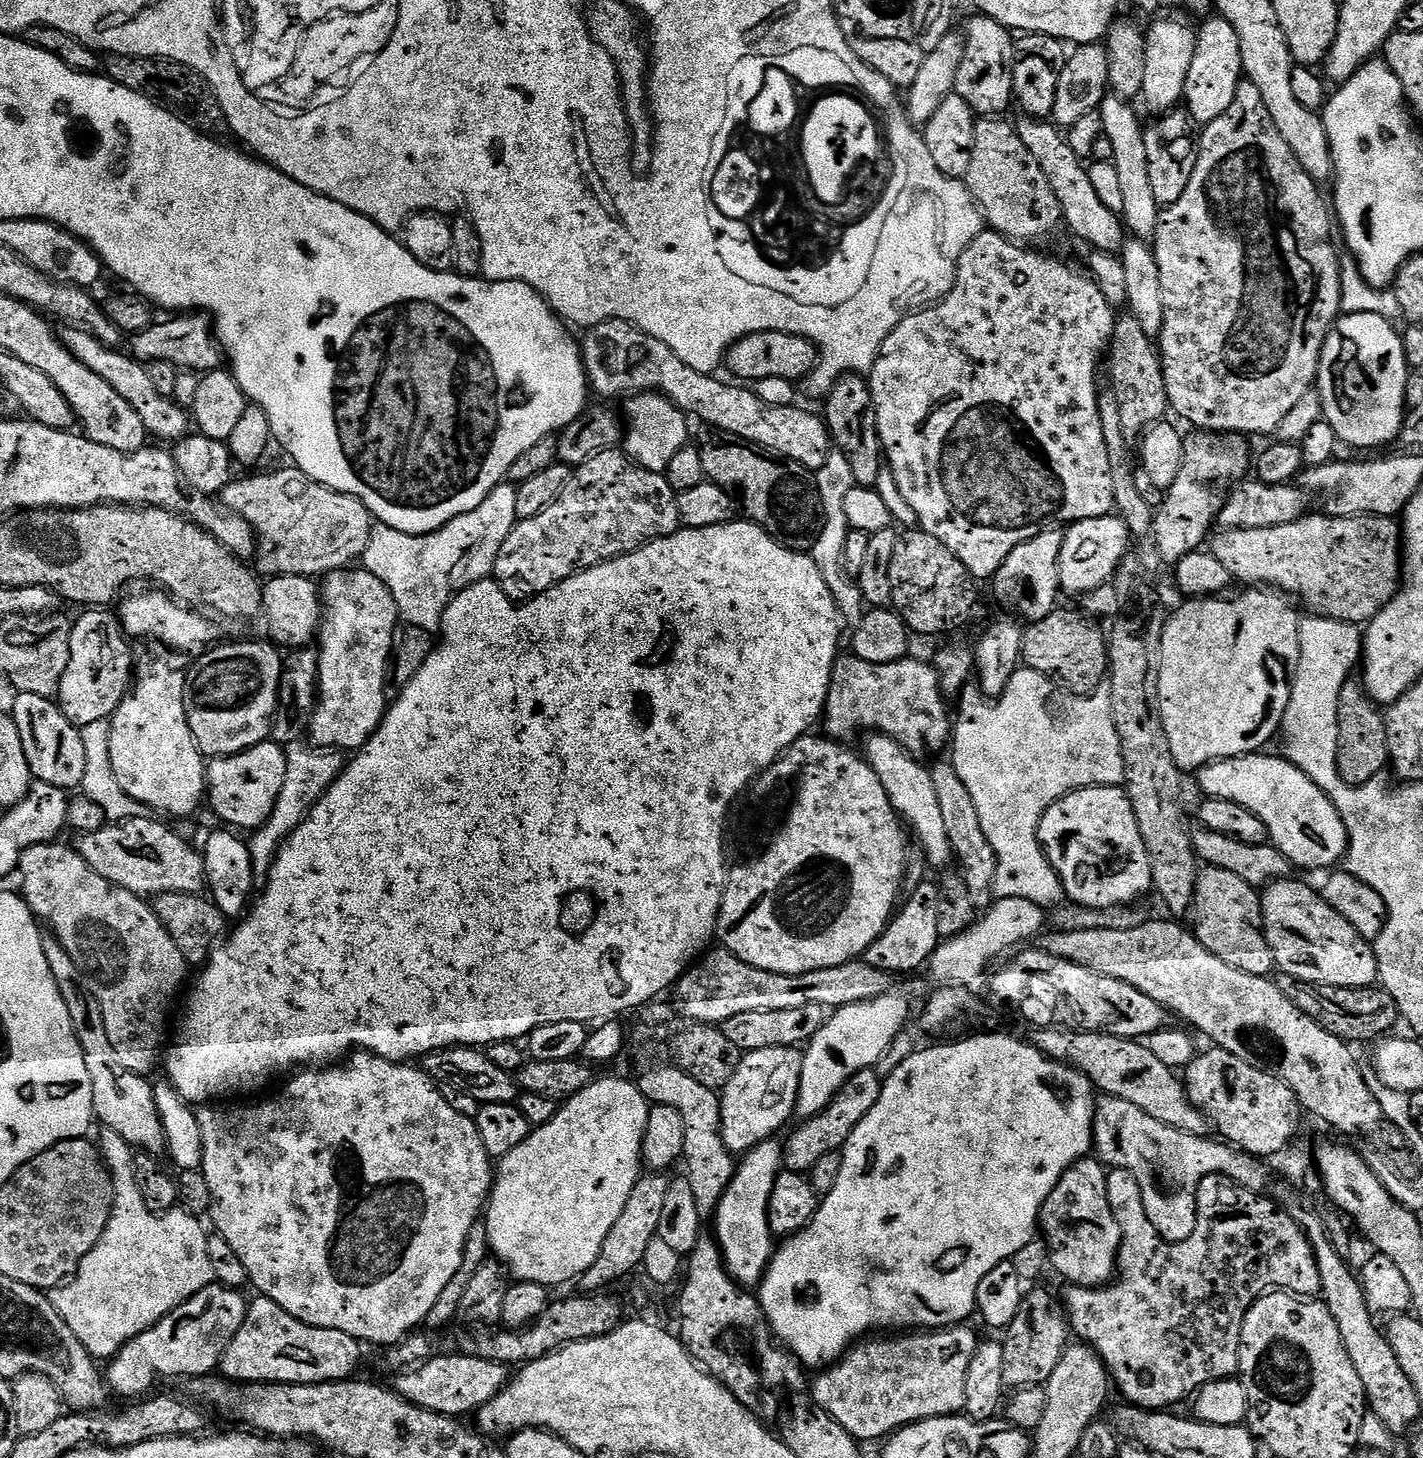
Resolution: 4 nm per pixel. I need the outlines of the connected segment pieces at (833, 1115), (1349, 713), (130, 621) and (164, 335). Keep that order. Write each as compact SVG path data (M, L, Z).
M867 1068L854 1074L854 1078L845 1082L842 1090L838 1090L826 1110L822 1110L817 1116L801 1119L800 1125L789 1134L788 1141L783 1141L783 1167L789 1172L808 1174L811 1173L814 1162L818 1162L818 1158L831 1152L840 1152L850 1134L854 1134L854 1126L858 1126L858 1122L862 1122L862 1118L866 1118L866 1114L874 1110L874 1102L878 1102L883 1085L884 1080L876 1068Z
M1350 678L1342 686L1340 697L1338 698L1338 754L1336 755L1336 765L1338 774L1342 782L1347 784L1365 784L1377 779L1381 775L1383 768L1389 767L1388 739L1386 738L1386 726L1381 709L1373 704L1364 691L1363 683L1359 679Z
M148 591L152 592L136 592L133 596L125 595L119 601L118 619L129 637L149 636L150 639L165 644L168 647L165 649L176 654L181 654L180 652L203 654L217 643L216 628L205 613L177 604L167 592Z
M176 314L164 319L168 320L162 321L161 324L160 321L153 322L149 328L131 337L131 355L141 362L154 360L170 362L177 370L187 370L197 374L221 371L226 357L216 338L214 325L207 315Z

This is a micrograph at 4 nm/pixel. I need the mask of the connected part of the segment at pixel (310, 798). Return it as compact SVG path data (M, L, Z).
M303 739L296 740L284 748L286 754L286 782L282 782L282 794L278 794L278 802L274 802L274 810L266 822L255 829L249 837L248 849L251 854L251 865L254 869L255 889L262 890L268 884L268 871L276 853L300 823L308 816L308 811L320 801L324 791L340 776L346 760L339 751L318 748Z

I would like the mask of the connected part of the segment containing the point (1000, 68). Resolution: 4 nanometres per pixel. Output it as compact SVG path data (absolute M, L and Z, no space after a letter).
M983 14L973 15L973 20L962 29L964 53L962 66L956 71L954 92L960 95L980 118L996 118L1014 104L1012 95L1012 63L1016 60L1014 36L1009 29Z

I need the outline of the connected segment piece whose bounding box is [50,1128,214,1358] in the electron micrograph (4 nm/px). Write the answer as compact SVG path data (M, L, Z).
M104 1128L101 1131L98 1147L104 1157L109 1172L112 1173L114 1190L114 1210L106 1222L106 1230L102 1238L98 1238L98 1246L82 1258L75 1276L63 1286L51 1289L50 1297L58 1314L66 1320L66 1326L74 1330L74 1338L82 1342L82 1346L93 1358L111 1358L138 1334L150 1330L166 1314L181 1308L194 1294L198 1294L205 1286L213 1283L214 1270L210 1266L210 1250L208 1249L209 1233L204 1232L201 1217L183 1210L164 1212L161 1216L146 1210L146 1202L142 1202L142 1194L136 1181L136 1156L131 1144L114 1130Z

